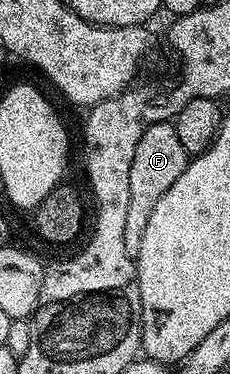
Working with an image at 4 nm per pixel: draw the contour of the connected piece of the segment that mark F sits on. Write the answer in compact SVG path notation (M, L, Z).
M160 121L147 131L143 131L143 139L135 147L135 159L131 159L131 199L127 199L127 224L123 231L123 243L127 247L127 255L136 258L139 247L143 243L143 231L147 231L147 219L151 219L151 211L155 211L155 203L171 191L171 183L183 175L188 167L191 155L183 151L183 143L179 140L179 131L175 131L173 121Z

